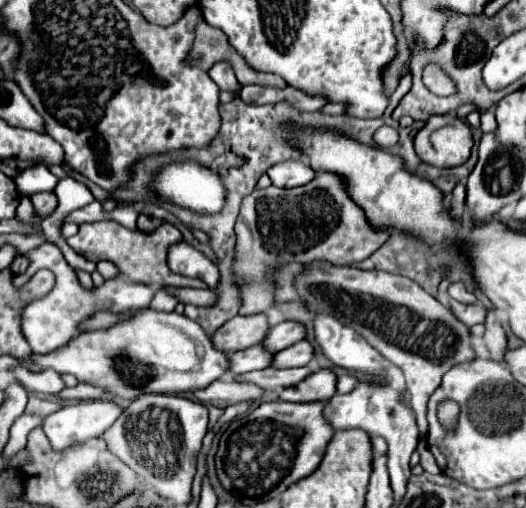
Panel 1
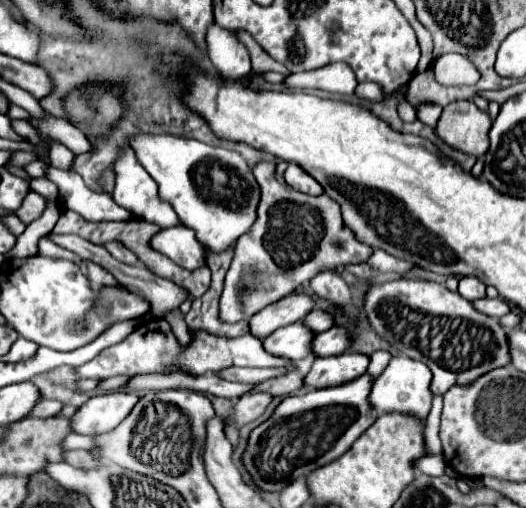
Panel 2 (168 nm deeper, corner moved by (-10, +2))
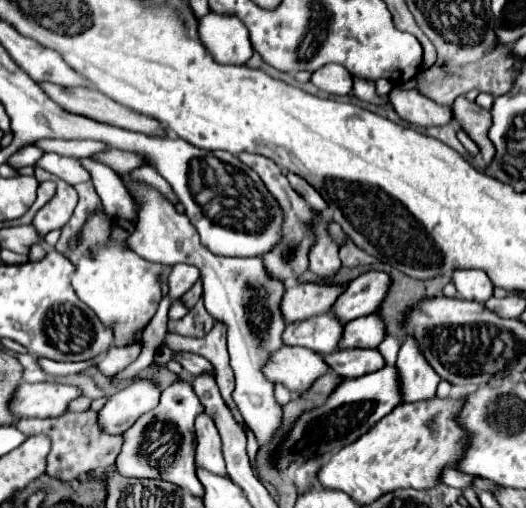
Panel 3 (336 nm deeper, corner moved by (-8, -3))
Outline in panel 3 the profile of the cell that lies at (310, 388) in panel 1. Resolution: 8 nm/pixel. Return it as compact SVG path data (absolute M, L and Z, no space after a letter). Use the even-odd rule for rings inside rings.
M336 350L330 356L324 356L328 370L334 370L340 378L358 378L370 372L376 372L384 366L384 358L378 350Z

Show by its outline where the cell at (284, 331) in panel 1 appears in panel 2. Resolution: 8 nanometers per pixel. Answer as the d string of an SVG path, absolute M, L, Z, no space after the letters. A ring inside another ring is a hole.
M314 309L306 319L304 319L304 325L312 327L314 333L322 333L326 329L330 329L334 325L334 315L332 313L326 313L322 309Z

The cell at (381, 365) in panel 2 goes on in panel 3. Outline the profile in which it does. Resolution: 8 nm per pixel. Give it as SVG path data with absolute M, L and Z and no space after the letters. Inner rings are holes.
M386 338L386 340L378 346L378 352L384 356L384 360L386 360L388 366L394 366L398 350L400 350L400 340L396 340L396 338Z

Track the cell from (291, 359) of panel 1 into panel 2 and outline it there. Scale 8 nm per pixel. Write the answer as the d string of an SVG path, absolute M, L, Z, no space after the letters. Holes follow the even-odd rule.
M332 327L324 333L318 333L312 347L314 355L318 357L328 357L328 355L340 355L348 351L352 345L352 335L346 327Z

